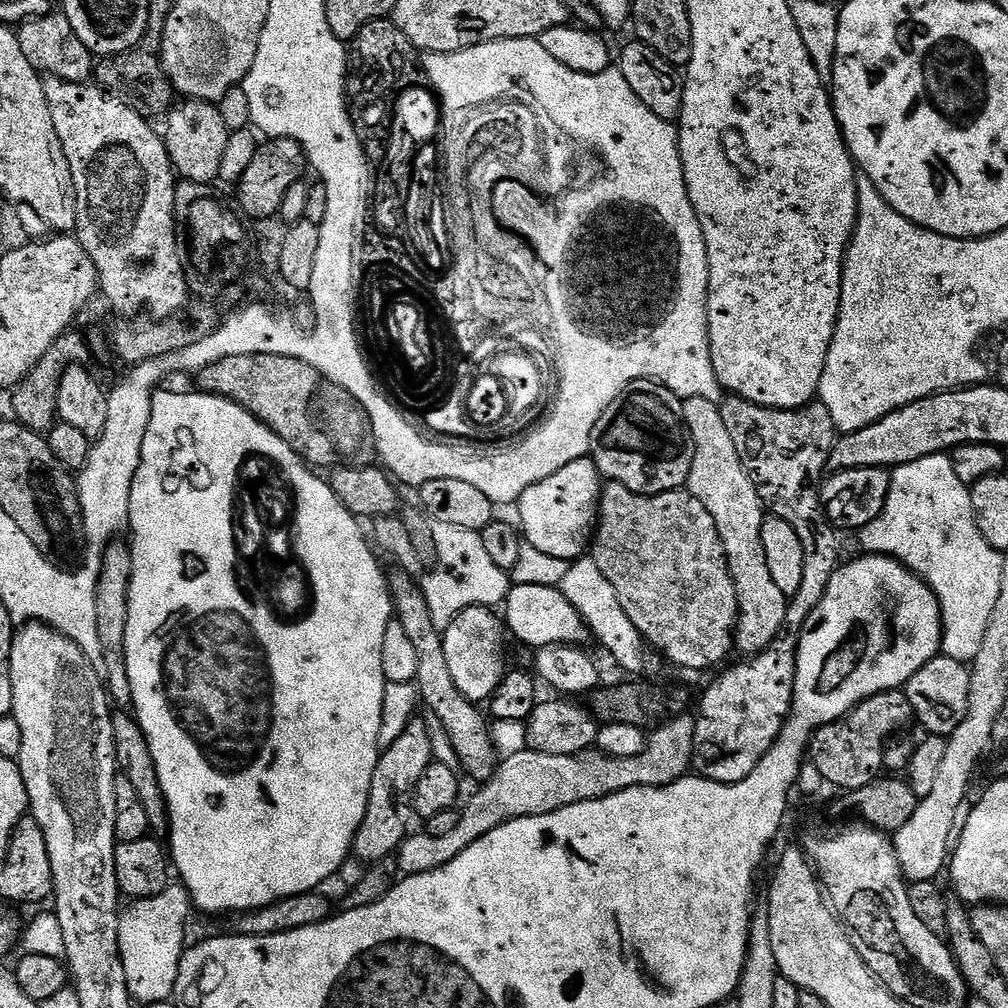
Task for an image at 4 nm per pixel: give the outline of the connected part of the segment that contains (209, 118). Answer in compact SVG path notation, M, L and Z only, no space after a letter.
M184 98L167 113L167 120L168 125L162 128L162 135L177 177L180 180L211 185L212 179L215 181L220 175L222 154L226 151L230 135L226 122L222 122L219 107L211 100Z

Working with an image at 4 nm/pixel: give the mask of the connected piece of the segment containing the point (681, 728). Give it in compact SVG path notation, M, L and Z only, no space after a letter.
M691 715L673 716L651 729L642 754L634 754L634 758L614 758L599 750L582 752L579 756L555 756L531 750L505 756L497 763L496 773L477 787L480 789L469 798L468 805L466 800L458 826L454 826L450 834L442 838L427 834L409 835L394 859L404 876L426 874L430 870L438 870L438 866L446 866L446 862L454 862L454 858L478 842L478 838L490 834L490 830L498 830L498 826L511 820L550 814L578 802L601 800L631 788L670 786L689 775L695 729L696 721Z

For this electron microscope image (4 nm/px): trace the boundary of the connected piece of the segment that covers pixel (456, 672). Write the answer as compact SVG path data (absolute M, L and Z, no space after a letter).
M467 608L462 610L462 614L458 614L458 618L454 618L454 622L450 622L450 626L442 635L446 662L450 666L450 675L454 677L454 686L462 690L467 700L473 702L491 700L506 671L504 665L506 628L501 617L490 608Z

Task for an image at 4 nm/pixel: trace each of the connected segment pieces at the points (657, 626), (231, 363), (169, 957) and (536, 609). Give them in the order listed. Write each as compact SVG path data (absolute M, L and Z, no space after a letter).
M605 483L600 494L600 511L594 529L594 539L590 544L590 559L598 566L598 570L602 570L606 582L614 586L614 594L618 594L618 602L622 602L622 610L626 610L626 618L634 622L634 626L645 641L651 647L653 644L670 663L677 664L680 668L693 668L696 672L702 671L703 668L712 668L715 664L725 663L723 660L727 658L728 651L731 653L734 648L734 629L736 618L740 615L740 607L732 576L728 573L728 559L724 553L722 538L718 538L718 530L714 526L714 518L710 518L710 510L706 510L706 506L702 506L702 502L698 502L698 498L694 498L691 492L677 490L643 496L634 490L626 490L626 486L621 484Z
M238 354L238 358L222 358L206 366L195 380L199 391L225 396L254 414L254 418L274 430L274 434L278 434L278 438L282 438L282 442L286 442L290 450L313 469L328 470L337 463L338 449L314 415L314 401L322 387L322 377L310 362L278 354Z
M176 882L162 894L151 896L145 900L137 900L129 903L123 909L120 918L120 957L126 970L126 982L132 995L133 1001L140 1004L160 1004L163 1000L171 1001L176 990L176 979L178 978L178 966L182 962L186 951L184 944L184 923L188 920L188 908L190 909L190 897L183 883Z
M513 583L508 590L508 597L502 605L502 616L506 621L506 628L524 644L529 644L532 650L545 648L551 644L583 645L584 639L589 639L588 625L570 606L563 591L559 587L550 585L518 585Z

